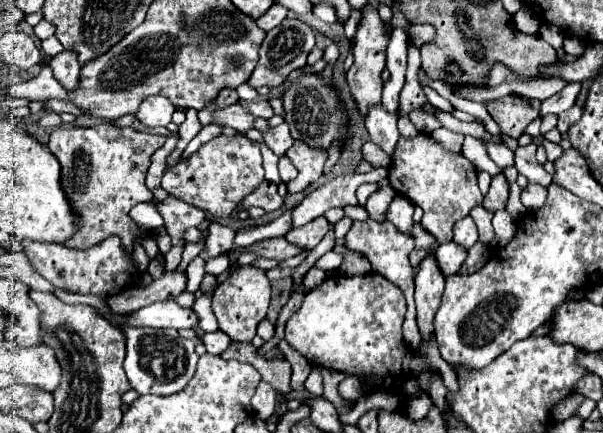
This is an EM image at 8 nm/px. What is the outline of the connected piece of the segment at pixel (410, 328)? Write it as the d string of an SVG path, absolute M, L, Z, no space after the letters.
M368 217L366 221L354 221L352 223L352 229L346 235L346 247L350 251L358 251L364 257L368 257L374 273L380 273L382 277L386 277L388 281L392 281L394 285L398 285L402 289L407 303L407 311L403 323L404 342L411 349L418 349L421 343L421 335L416 322L412 265L408 263L408 255L414 249L412 237L410 235L404 235L402 231L398 231L398 227L392 225L390 221L374 221L374 219Z

